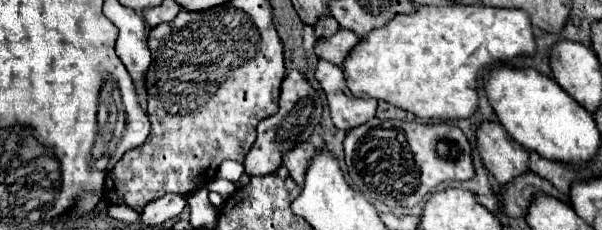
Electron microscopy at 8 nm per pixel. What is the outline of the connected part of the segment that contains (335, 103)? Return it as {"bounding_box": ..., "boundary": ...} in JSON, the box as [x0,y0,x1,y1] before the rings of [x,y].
{"bounding_box":[314,60,378,130],"boundary":[[[320,60],[314,76],[320,82],[322,90],[326,92],[330,116],[332,116],[332,122],[336,128],[352,130],[374,118],[378,102],[372,98],[364,100],[364,98],[352,96],[352,92],[346,86],[340,66]]]}

